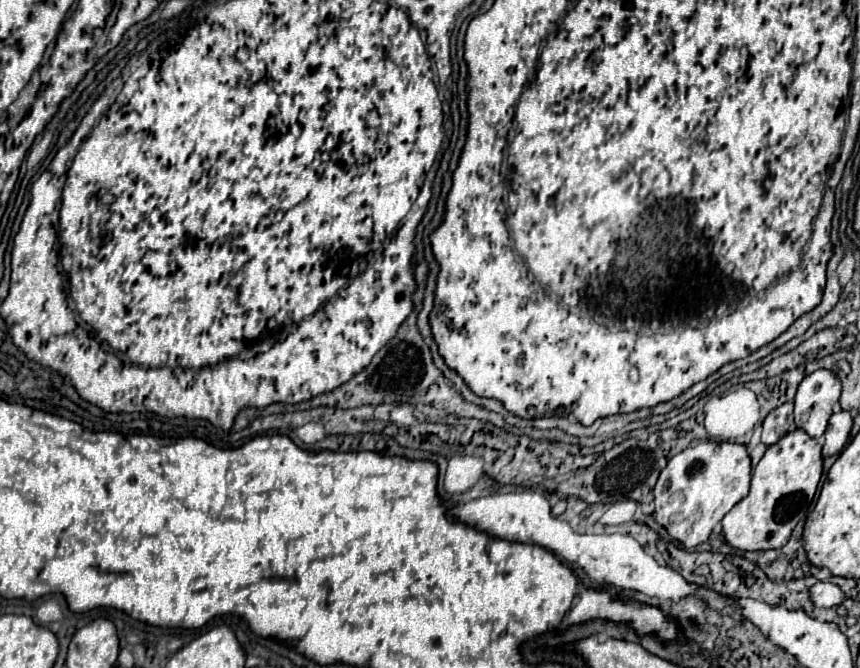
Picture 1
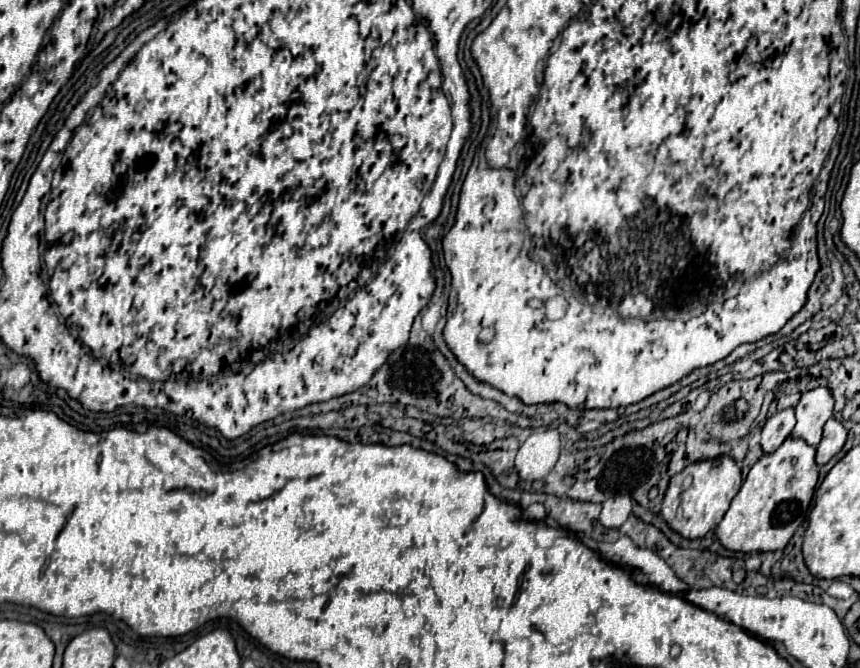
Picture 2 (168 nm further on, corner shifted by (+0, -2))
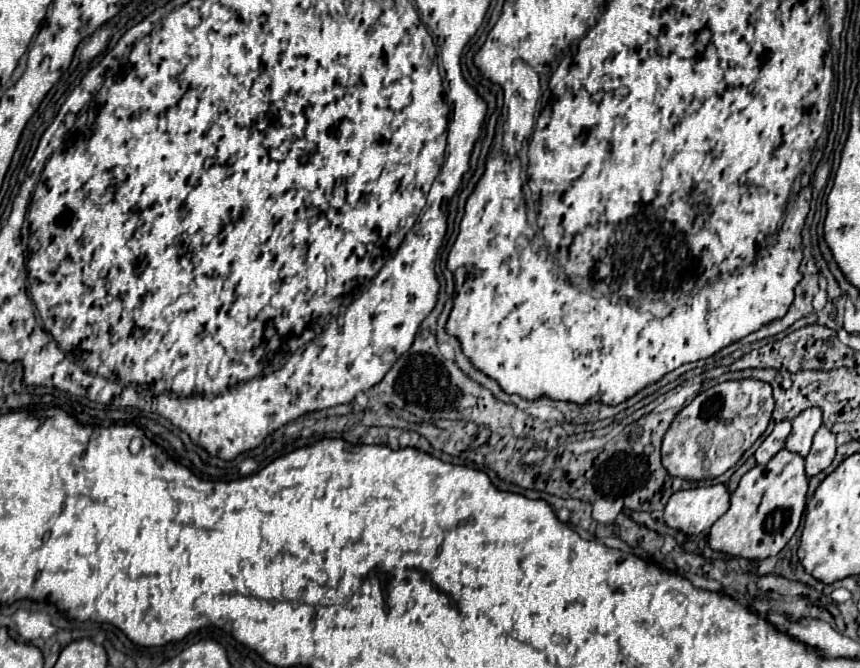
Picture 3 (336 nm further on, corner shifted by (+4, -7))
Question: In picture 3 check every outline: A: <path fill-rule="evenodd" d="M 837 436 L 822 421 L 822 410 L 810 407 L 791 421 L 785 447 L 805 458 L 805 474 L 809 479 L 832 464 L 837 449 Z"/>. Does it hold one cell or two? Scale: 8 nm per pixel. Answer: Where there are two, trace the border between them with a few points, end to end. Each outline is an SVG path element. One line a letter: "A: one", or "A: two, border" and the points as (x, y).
A: two, border (823, 425), (813, 435), (809, 452), (805, 458)

